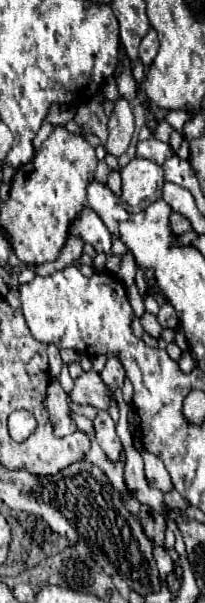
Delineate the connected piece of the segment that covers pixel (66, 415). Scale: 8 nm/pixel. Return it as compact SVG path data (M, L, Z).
M52 377L48 387L46 387L44 407L48 409L50 423L54 427L54 435L56 437L64 437L68 433L78 431L76 423L70 419L70 399L68 399L68 393L64 393L64 389L60 387L56 377Z

